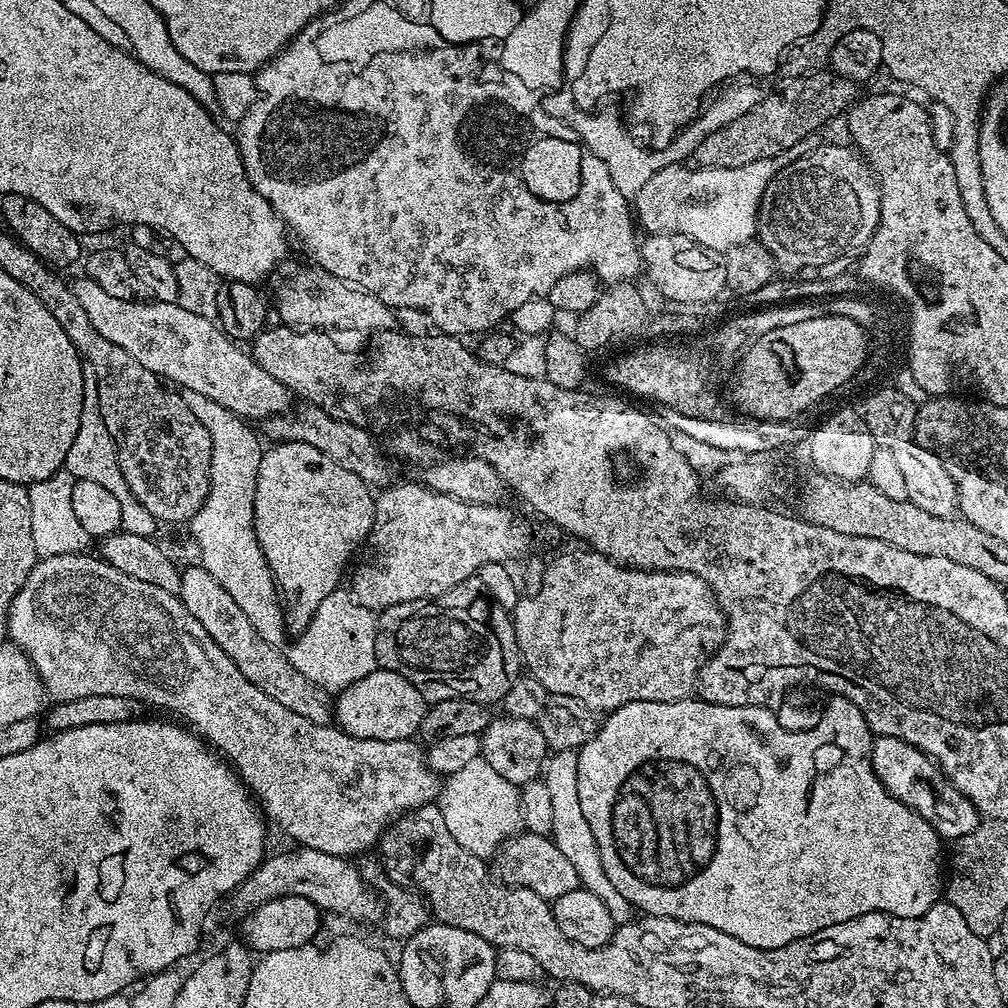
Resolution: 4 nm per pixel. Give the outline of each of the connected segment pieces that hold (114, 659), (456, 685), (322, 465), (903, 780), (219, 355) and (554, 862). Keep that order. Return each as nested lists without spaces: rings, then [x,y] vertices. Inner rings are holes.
[[[75,552],[74,554],[46,556],[37,559],[26,582],[20,587],[18,594],[14,594],[11,604],[8,605],[7,639],[28,657],[28,661],[32,663],[34,670],[40,675],[45,693],[53,701],[90,698],[90,694],[114,694],[118,698],[134,698],[144,706],[153,704],[156,708],[165,708],[166,711],[181,716],[181,718],[176,717],[181,721],[189,720],[189,722],[184,722],[191,725],[217,753],[226,757],[229,765],[235,769],[240,779],[244,781],[253,797],[258,801],[263,815],[271,823],[273,820],[290,839],[297,840],[295,842],[297,845],[322,850],[322,854],[334,854],[345,858],[359,857],[361,854],[375,849],[380,835],[387,830],[390,824],[396,823],[404,813],[411,812],[414,808],[420,808],[424,804],[433,803],[439,797],[442,787],[441,777],[428,767],[425,749],[415,739],[367,740],[366,738],[358,738],[351,736],[348,732],[343,732],[338,726],[315,724],[302,718],[302,714],[294,714],[294,710],[286,710],[286,706],[274,702],[274,698],[270,698],[270,694],[262,694],[262,690],[258,690],[258,686],[254,686],[254,682],[250,682],[246,678],[246,674],[242,674],[242,670],[238,670],[238,666],[234,666],[234,662],[230,662],[226,650],[222,650],[222,646],[218,646],[218,642],[214,642],[214,638],[210,638],[210,634],[206,634],[206,630],[202,630],[202,622],[198,622],[198,618],[194,618],[194,614],[190,614],[190,610],[186,610],[179,595],[166,590],[158,590],[158,586],[149,586],[146,582],[138,582],[138,578],[130,578],[130,574],[122,574],[122,570],[114,570],[114,566],[110,566],[104,560],[95,555],[92,555],[93,557],[88,555]]]
[[[479,575],[430,600],[383,609],[376,622],[374,654],[379,667],[402,674],[428,702],[466,698],[492,706],[503,701],[522,672],[509,609],[490,598]]]
[[[286,440],[276,442],[271,445],[273,448],[265,447],[260,457],[260,465],[258,466],[258,482],[256,483],[256,493],[254,494],[254,530],[258,538],[258,546],[262,550],[262,554],[266,558],[266,562],[272,571],[272,579],[276,581],[276,587],[282,597],[283,603],[286,605],[285,612],[282,616],[282,624],[285,629],[288,628],[292,634],[299,634],[306,630],[306,626],[310,624],[318,606],[322,602],[322,598],[326,598],[331,592],[337,591],[341,587],[340,579],[344,576],[344,567],[348,564],[348,559],[356,552],[356,547],[363,545],[367,541],[372,523],[374,522],[374,514],[376,513],[375,499],[370,495],[364,496],[370,492],[369,485],[362,482],[362,478],[358,478],[358,474],[350,474],[350,470],[342,470],[342,466],[338,466],[334,462],[330,462],[330,458],[326,458],[326,454],[322,454],[322,450],[314,450],[314,446],[310,446],[301,440]]]
[[[876,736],[873,739],[872,769],[891,796],[922,817],[942,838],[948,839],[949,836],[949,841],[955,842],[960,836],[975,832],[982,823],[982,817],[970,798],[945,778],[935,760],[910,746],[910,742],[902,742],[902,738]]]
[[[81,278],[74,287],[74,295],[78,306],[88,315],[88,320],[94,330],[106,342],[112,342],[114,346],[120,346],[130,354],[130,358],[136,358],[146,370],[150,370],[156,376],[165,381],[173,380],[177,389],[184,392],[202,394],[202,398],[210,398],[210,402],[218,402],[218,406],[224,406],[241,420],[257,422],[256,420],[271,421],[281,414],[287,413],[290,393],[278,378],[270,378],[266,370],[258,366],[256,360],[252,359],[247,351],[244,352],[239,343],[231,340],[224,331],[220,329],[216,320],[207,320],[198,314],[190,314],[181,304],[167,304],[161,300],[123,300],[114,298],[114,294],[106,294],[102,286],[98,286],[94,281]]]
[[[527,830],[511,836],[502,844],[494,857],[494,863],[494,876],[500,883],[510,884],[514,888],[534,890],[534,894],[549,902],[581,887],[578,870],[574,870],[572,860],[566,858],[562,850],[558,850],[556,843],[549,837],[539,836]]]

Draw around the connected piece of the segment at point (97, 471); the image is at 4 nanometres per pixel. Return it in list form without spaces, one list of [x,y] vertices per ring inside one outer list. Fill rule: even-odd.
[[[88,390],[84,393],[84,409],[80,415],[78,434],[74,434],[74,442],[64,459],[63,471],[67,472],[73,481],[85,480],[91,484],[97,484],[100,488],[110,490],[110,494],[114,494],[114,498],[118,498],[120,503],[120,509],[122,510],[120,526],[123,531],[139,536],[155,537],[157,535],[157,520],[136,501],[134,494],[130,494],[130,490],[122,478],[120,468],[116,464],[116,450],[112,446],[112,439],[98,414],[95,391]]]

